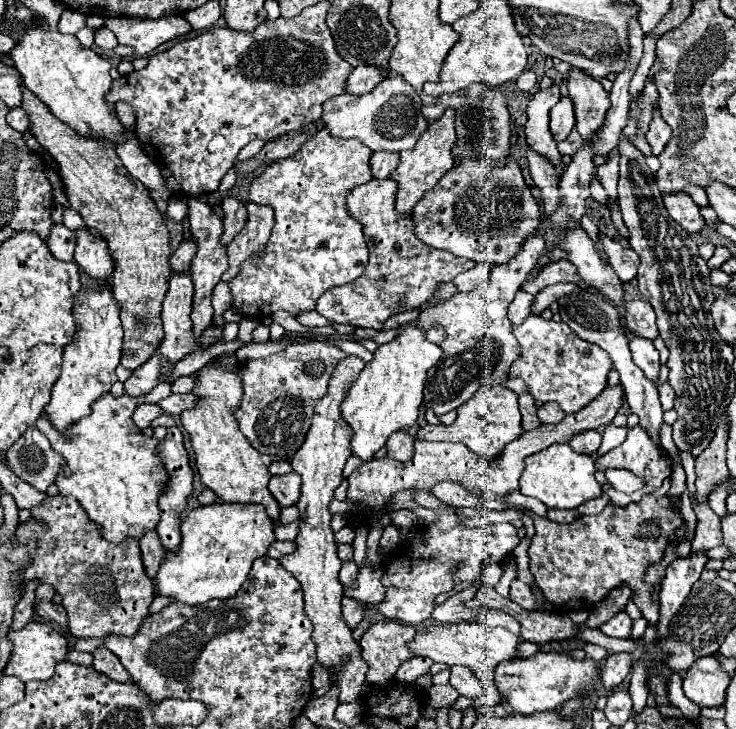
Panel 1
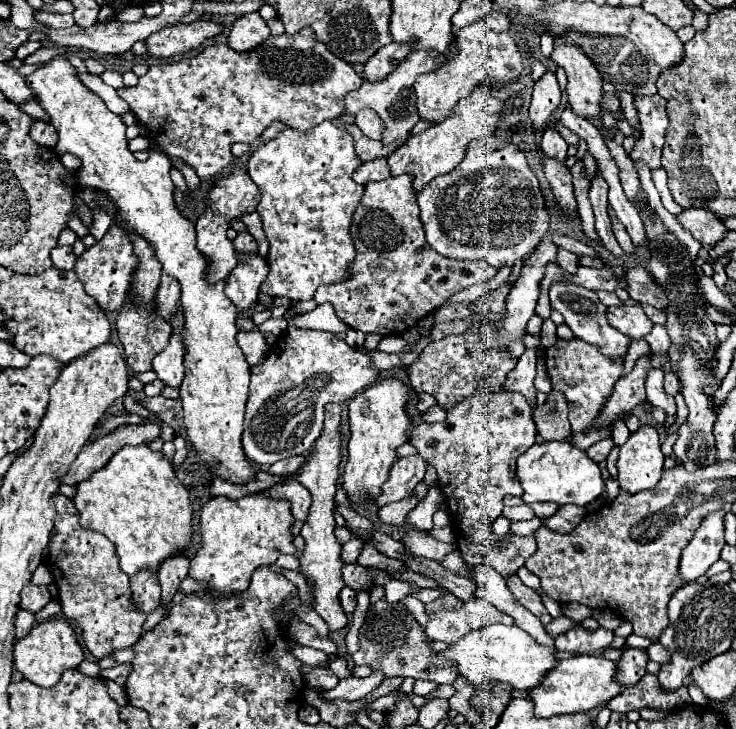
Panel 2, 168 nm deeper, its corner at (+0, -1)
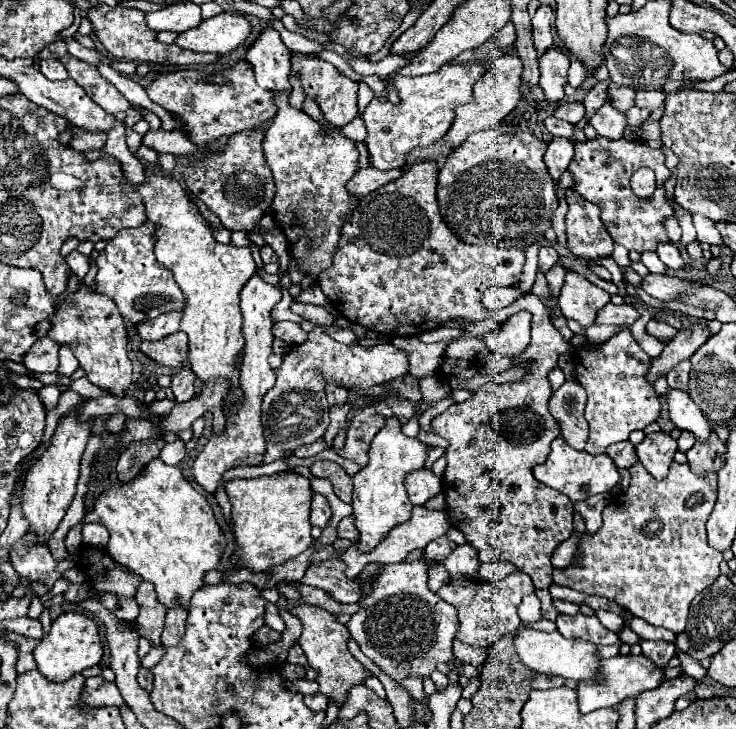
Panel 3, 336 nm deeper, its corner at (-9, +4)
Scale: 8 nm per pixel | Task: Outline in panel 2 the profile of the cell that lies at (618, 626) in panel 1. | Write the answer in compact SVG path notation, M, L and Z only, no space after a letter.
M577 623L571 631L565 631L555 639L557 651L575 651L575 653L597 653L601 649L607 649L613 641L613 631L607 631L603 627L595 631L587 631Z

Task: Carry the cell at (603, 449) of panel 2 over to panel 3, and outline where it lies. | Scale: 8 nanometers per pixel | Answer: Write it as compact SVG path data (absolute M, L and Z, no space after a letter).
M616 442L616 444L608 446L608 452L606 454L614 460L616 466L622 466L622 468L628 468L634 462L638 462L636 452L634 452L634 446L630 442Z

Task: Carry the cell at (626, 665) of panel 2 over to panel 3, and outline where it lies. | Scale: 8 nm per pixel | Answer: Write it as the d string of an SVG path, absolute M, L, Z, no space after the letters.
M642 640L640 642L640 648L642 648L642 654L654 662L658 668L666 668L668 660L674 656L676 652L676 646L672 642L664 642L664 640L658 640L658 642L652 642L652 640Z

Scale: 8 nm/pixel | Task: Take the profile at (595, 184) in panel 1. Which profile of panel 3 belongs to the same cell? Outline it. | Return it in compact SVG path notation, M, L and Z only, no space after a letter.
M642 252L642 264L650 270L650 272L656 272L656 274L664 274L664 270L666 270L666 266L660 262L660 258L658 258L658 254L656 252Z

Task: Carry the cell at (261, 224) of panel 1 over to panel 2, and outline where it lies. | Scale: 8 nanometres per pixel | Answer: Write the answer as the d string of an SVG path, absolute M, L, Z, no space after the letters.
M245 255L245 263L239 263L227 277L225 295L237 307L237 313L249 311L259 299L259 287L267 279L269 265L261 255Z

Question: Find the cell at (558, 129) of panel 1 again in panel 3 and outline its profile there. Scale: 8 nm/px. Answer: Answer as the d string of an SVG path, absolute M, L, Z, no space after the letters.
M552 138L552 142L548 144L548 150L544 154L544 162L546 162L548 172L554 178L554 182L568 168L572 158L574 158L574 140L570 140L570 138Z

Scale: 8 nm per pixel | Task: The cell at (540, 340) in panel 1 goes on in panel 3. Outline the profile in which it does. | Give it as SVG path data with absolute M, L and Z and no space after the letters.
M618 332L608 342L596 344L592 352L578 354L578 358L574 360L574 378L578 384L582 384L582 388L588 394L586 420L590 424L590 436L586 442L586 450L590 454L602 454L602 452L606 452L606 448L610 444L628 440L632 430L642 430L650 422L658 420L660 402L658 402L658 394L654 392L654 386L646 382L648 366L650 366L650 356L636 344L636 340L632 338L630 332Z

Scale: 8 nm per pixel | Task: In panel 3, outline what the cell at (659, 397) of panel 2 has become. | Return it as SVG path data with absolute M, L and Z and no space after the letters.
M668 388L666 402L668 402L668 410L670 410L670 420L674 422L674 426L678 426L680 430L694 432L694 436L698 440L708 438L710 424L702 416L700 408L696 406L696 402L690 398L688 392L676 390L676 388Z

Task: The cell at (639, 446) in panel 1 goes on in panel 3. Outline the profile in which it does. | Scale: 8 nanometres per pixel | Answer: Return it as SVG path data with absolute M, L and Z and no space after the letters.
M664 432L646 434L644 442L636 446L636 456L644 464L644 468L652 474L652 478L662 480L668 474L668 468L674 460L674 452L678 450L676 440Z

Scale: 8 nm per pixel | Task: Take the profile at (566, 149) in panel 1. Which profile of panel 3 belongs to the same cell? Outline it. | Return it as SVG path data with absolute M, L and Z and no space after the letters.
M548 116L548 118L544 120L544 124L546 124L546 128L548 128L548 132L550 132L552 136L572 138L572 134L574 134L574 124L564 122L564 120L556 118L556 116Z

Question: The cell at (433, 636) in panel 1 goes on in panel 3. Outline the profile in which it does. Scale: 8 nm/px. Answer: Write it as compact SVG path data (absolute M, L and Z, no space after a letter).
M520 626L512 638L512 644L516 648L516 654L520 662L536 670L538 674L546 676L560 676L564 680L584 680L584 678L594 678L596 676L596 644L584 642L584 640L568 640L560 632L540 632L540 630L530 630Z

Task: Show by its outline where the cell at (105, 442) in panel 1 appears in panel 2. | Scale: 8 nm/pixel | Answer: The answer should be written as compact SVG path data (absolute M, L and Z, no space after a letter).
M147 445L123 447L103 469L95 471L91 479L81 481L77 485L75 507L79 509L81 527L103 533L115 545L119 567L129 577L143 569L157 573L163 561L167 561L171 555L185 555L185 551L191 547L193 507L189 501L189 493L175 477L173 465L161 453L153 453Z

